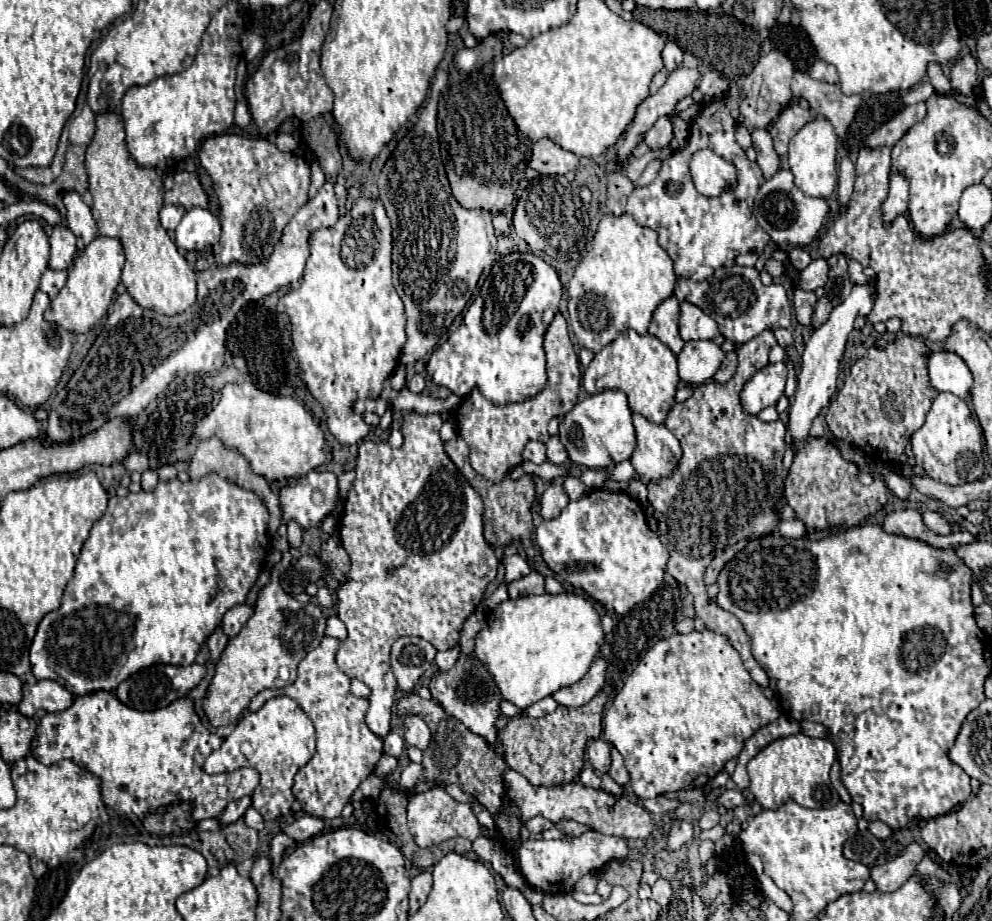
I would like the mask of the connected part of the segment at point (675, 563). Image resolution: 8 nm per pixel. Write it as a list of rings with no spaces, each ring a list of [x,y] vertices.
[[[769,329],[743,343],[737,349],[739,367],[727,383],[701,383],[687,401],[677,403],[669,411],[665,427],[681,441],[683,457],[671,479],[663,479],[659,485],[647,485],[651,505],[663,513],[663,519],[659,521],[659,537],[671,555],[667,561],[667,573],[693,593],[694,608],[697,609],[697,617],[705,623],[705,629],[729,639],[729,643],[739,651],[753,681],[761,687],[769,685],[769,677],[753,659],[747,633],[737,617],[723,611],[715,600],[707,601],[703,575],[713,559],[715,547],[719,543],[727,545],[727,519],[743,519],[743,539],[769,535],[781,521],[775,503],[783,499],[785,489],[781,461],[785,453],[787,427],[781,419],[765,423],[757,415],[745,413],[739,399],[743,383],[747,383],[757,369],[767,365],[769,349],[775,343],[773,331]]]

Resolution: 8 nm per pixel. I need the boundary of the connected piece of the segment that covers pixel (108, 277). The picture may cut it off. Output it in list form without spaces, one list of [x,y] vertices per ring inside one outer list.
[[[97,235],[97,239],[91,241],[85,247],[85,251],[81,251],[75,257],[73,267],[69,269],[69,279],[65,287],[51,301],[51,307],[45,311],[45,321],[57,323],[63,329],[69,329],[71,333],[85,333],[93,329],[109,309],[109,303],[115,295],[115,287],[121,281],[123,263],[125,263],[125,255],[119,239]]]

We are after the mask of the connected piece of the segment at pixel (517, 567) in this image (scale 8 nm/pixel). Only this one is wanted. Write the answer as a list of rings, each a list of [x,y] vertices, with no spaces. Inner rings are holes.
[[[519,553],[503,559],[503,565],[505,565],[505,583],[517,581],[517,579],[525,577],[529,571],[533,571],[533,567],[529,565],[529,561],[525,557],[521,557]]]

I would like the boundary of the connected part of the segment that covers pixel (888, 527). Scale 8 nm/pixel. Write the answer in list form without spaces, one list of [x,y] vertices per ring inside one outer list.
[[[915,509],[889,513],[885,517],[883,529],[887,533],[891,533],[891,535],[903,535],[903,537],[909,537],[909,539],[917,539],[917,541],[923,541],[923,543],[927,543],[931,547],[939,547],[939,549],[966,545],[972,543],[976,538],[971,533],[967,533],[967,531],[951,533],[949,537],[935,535],[931,529],[925,527],[921,513],[915,511]]]

